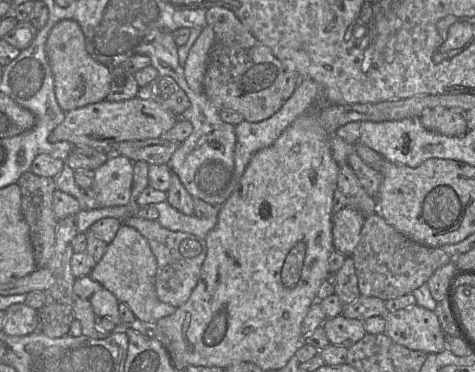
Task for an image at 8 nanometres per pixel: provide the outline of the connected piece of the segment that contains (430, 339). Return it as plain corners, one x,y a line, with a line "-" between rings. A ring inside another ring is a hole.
414,305
389,311
384,318
385,333
394,343
427,354
440,353
446,349
446,335
433,311

